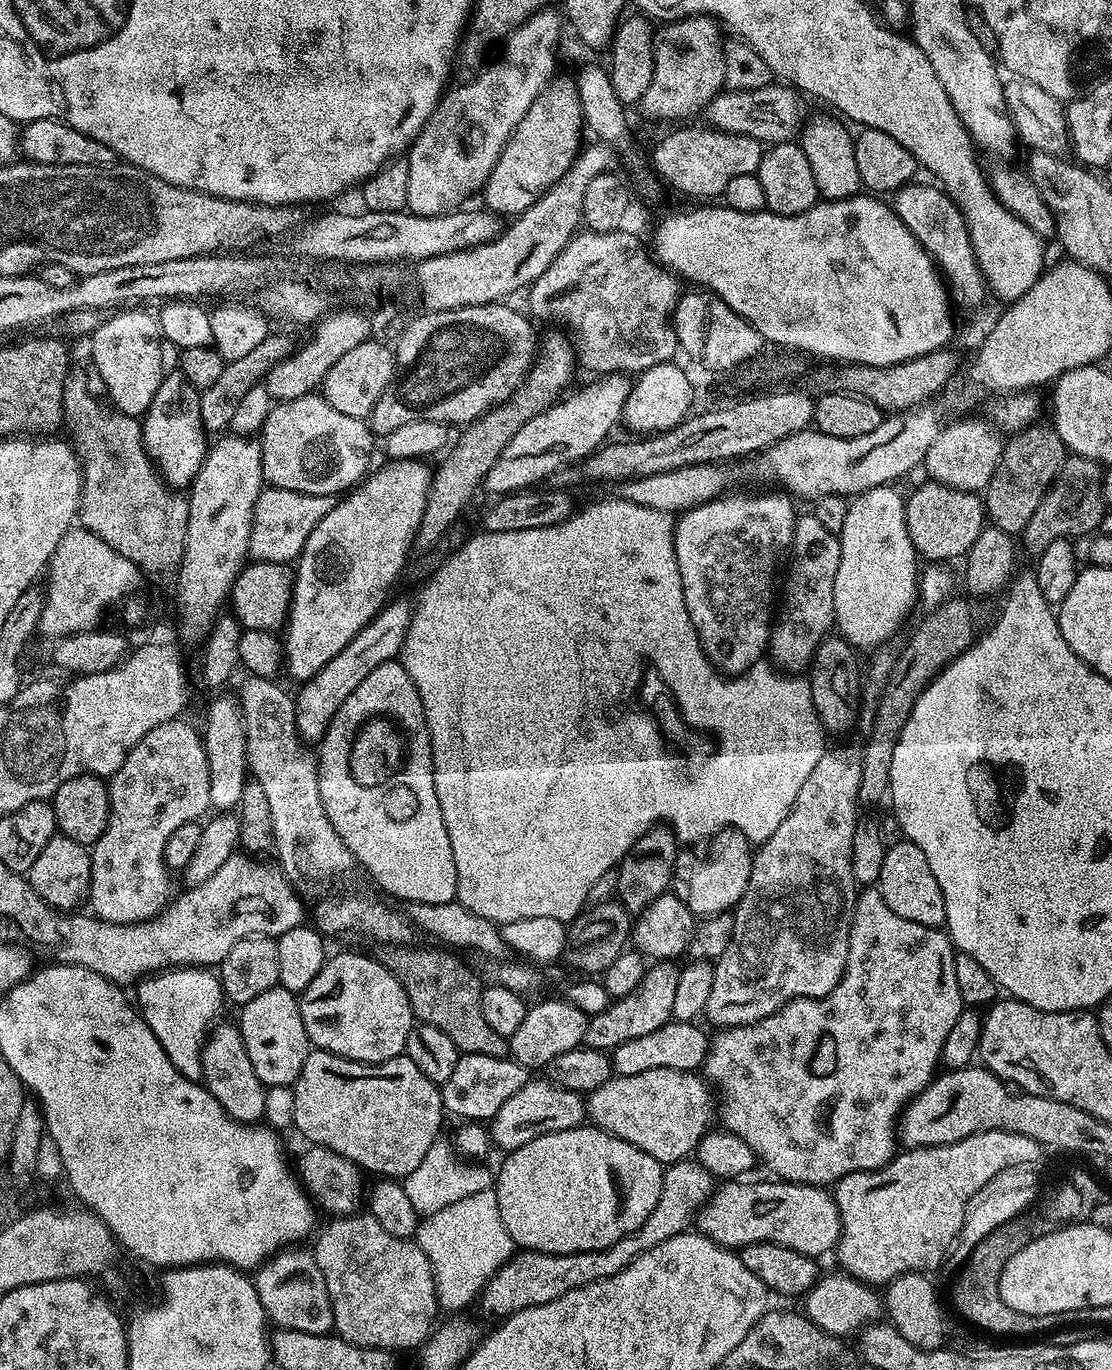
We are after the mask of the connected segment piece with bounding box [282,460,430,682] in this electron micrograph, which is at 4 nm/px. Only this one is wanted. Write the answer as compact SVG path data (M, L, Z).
M394 460L385 463L385 468L373 471L364 477L347 494L341 495L336 504L322 518L306 538L306 546L301 550L298 563L294 568L292 581L292 601L288 607L286 633L288 640L283 641L283 667L288 668L296 682L314 678L350 638L362 630L376 617L389 599L387 588L400 576L404 559L413 551L412 539L416 527L422 520L422 510L426 508L428 497L429 469L423 468L420 460Z

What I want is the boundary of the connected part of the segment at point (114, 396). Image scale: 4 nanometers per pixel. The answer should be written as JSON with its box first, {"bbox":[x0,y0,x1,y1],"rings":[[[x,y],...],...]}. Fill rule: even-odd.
{"bbox":[92,310,164,417],"rings":[[[120,310],[111,316],[98,330],[92,333],[92,360],[96,363],[96,372],[104,379],[107,399],[112,407],[127,416],[143,417],[158,386],[164,380],[164,352],[160,349],[162,337],[156,323],[156,317],[150,311]]]}

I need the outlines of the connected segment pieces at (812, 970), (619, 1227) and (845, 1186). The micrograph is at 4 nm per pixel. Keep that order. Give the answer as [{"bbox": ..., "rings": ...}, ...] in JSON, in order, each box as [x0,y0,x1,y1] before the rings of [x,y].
[{"bbox":[704,743,864,1030],"rings":[[[859,743],[857,745],[840,744],[837,748],[829,747],[825,750],[822,758],[818,758],[818,766],[814,766],[810,778],[806,778],[802,790],[798,790],[798,798],[794,802],[790,814],[786,814],[782,826],[778,826],[778,830],[774,830],[774,834],[770,834],[770,838],[766,838],[763,844],[755,849],[749,882],[746,883],[746,890],[742,894],[741,900],[734,907],[734,938],[730,938],[730,946],[726,946],[726,950],[719,960],[715,961],[712,969],[714,984],[710,986],[710,998],[704,1007],[704,1016],[710,1023],[717,1024],[715,1026],[717,1029],[723,1030],[725,1028],[737,1028],[743,1024],[753,1024],[770,1014],[774,1014],[781,1006],[790,1003],[792,1000],[801,1000],[802,998],[816,1000],[820,996],[830,994],[830,990],[834,990],[834,986],[838,986],[848,961],[848,939],[850,938],[858,895],[858,885],[852,873],[850,846],[854,846],[854,830],[858,819],[858,805],[860,803],[858,782],[862,782],[863,753],[864,749]]]},{"bbox":[494,1126,664,1254],"rings":[[[595,1126],[542,1134],[503,1158],[500,1173],[497,1171],[494,1176],[494,1191],[502,1222],[520,1250],[574,1254],[609,1248],[618,1238],[626,1238],[626,1234],[638,1230],[638,1226],[650,1218],[650,1210],[654,1210],[658,1194],[662,1194],[664,1168],[660,1163],[638,1150],[638,1146]]]},{"bbox":[834,1130,1042,1286],"rings":[[[990,1130],[962,1138],[956,1144],[904,1150],[885,1168],[843,1176],[834,1185],[836,1205],[840,1211],[840,1241],[834,1249],[834,1256],[840,1259],[839,1267],[854,1279],[873,1286],[887,1286],[907,1272],[931,1273],[931,1268],[938,1267],[940,1263],[943,1265],[949,1257],[952,1245],[962,1230],[967,1200],[1008,1166],[1030,1159],[1039,1161],[1040,1152],[1042,1146],[1034,1138]]]}]

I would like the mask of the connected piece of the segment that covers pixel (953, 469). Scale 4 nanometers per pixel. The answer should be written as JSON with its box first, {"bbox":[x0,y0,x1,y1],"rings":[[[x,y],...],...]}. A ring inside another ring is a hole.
{"bbox":[922,418,1006,494],"rings":[[[960,418],[945,424],[938,438],[934,438],[930,450],[926,450],[922,468],[932,475],[929,477],[937,484],[945,484],[954,490],[980,494],[988,487],[1006,440],[996,433],[994,425],[987,424],[984,420],[968,419],[972,418]]]}

